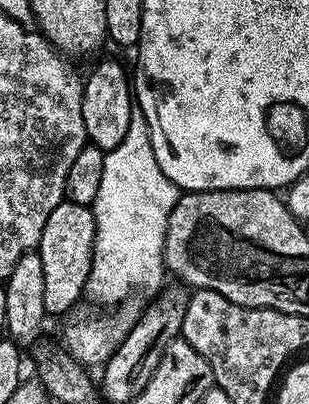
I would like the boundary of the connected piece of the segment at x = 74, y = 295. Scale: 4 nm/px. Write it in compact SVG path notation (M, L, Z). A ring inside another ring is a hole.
M61 202L57 205L57 209L53 209L53 213L49 213L49 221L45 221L45 229L41 233L39 238L39 246L37 248L39 256L41 257L41 269L45 269L45 309L47 315L53 317L53 315L66 316L71 306L78 301L79 298L84 298L87 290L87 278L91 276L91 262L93 261L93 249L95 248L95 213L91 207L85 205L77 205L76 203Z

